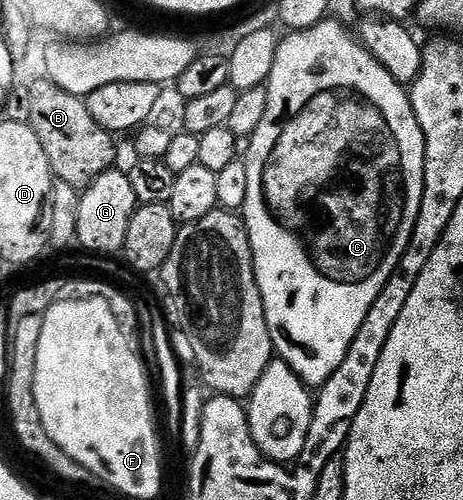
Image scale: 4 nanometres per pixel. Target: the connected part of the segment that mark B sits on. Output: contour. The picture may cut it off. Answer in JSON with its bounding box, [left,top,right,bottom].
[29,77,117,191]

